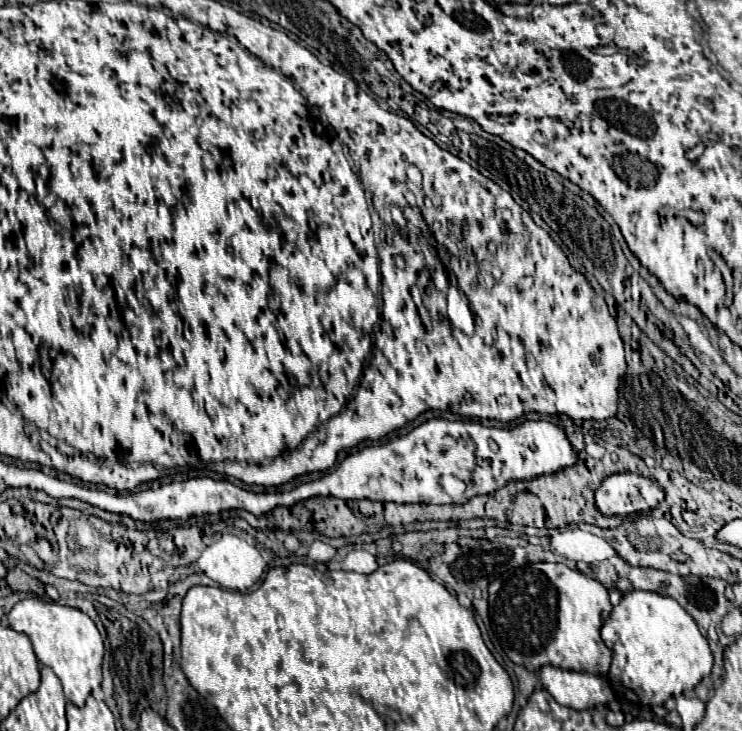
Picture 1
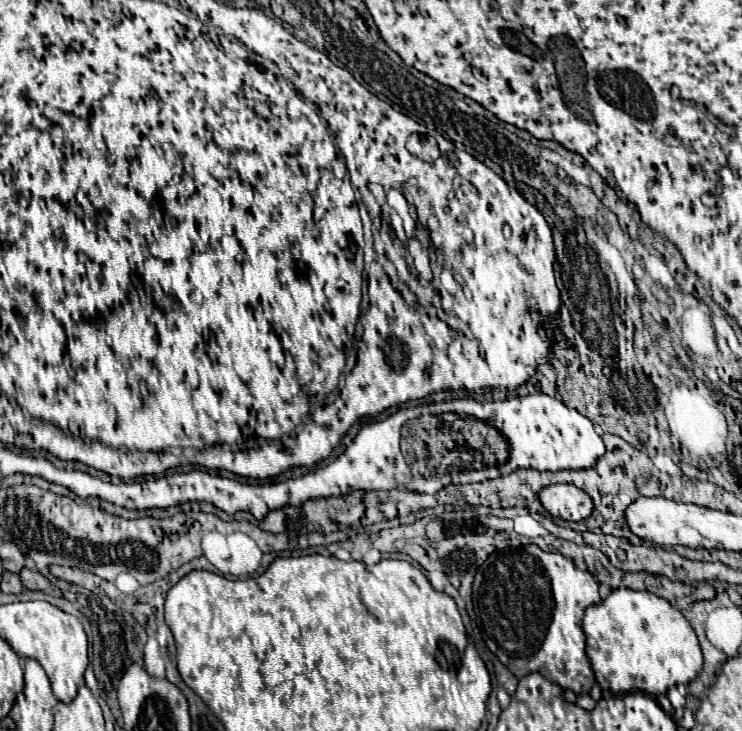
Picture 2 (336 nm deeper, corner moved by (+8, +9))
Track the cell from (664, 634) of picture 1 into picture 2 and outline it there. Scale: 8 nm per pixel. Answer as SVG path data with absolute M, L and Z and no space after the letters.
M613 590L601 604L587 608L583 618L583 632L587 636L587 658L595 672L595 680L603 690L611 690L613 694L627 694L639 690L649 696L659 696L665 694L671 686L689 684L703 668L701 648L691 624L665 598L659 598L647 590Z

